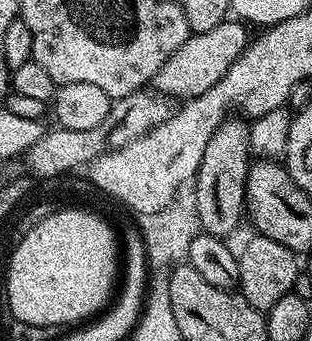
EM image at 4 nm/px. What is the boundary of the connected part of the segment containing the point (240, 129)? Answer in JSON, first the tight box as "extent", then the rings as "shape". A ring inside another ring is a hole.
{"extent":[197,120,251,239],"shape":[[[226,120],[211,136],[207,152],[197,169],[197,212],[200,229],[216,238],[228,239],[237,230],[245,214],[245,181],[251,165],[249,149],[250,123],[245,120]]]}

